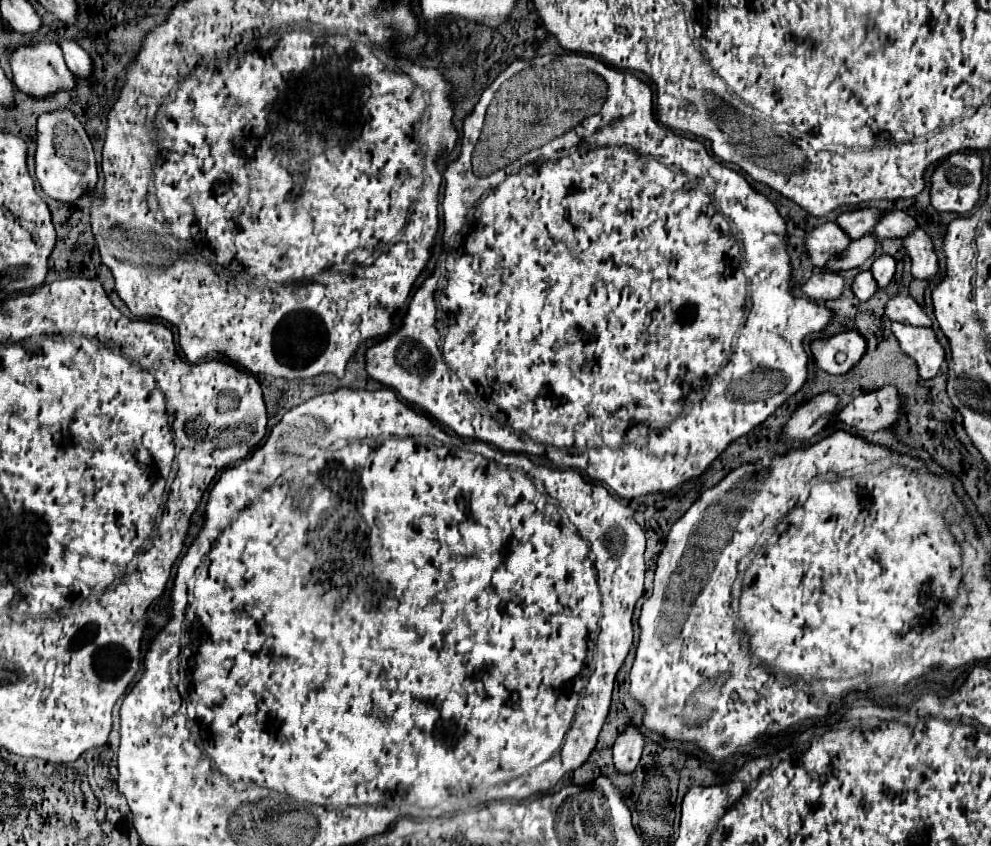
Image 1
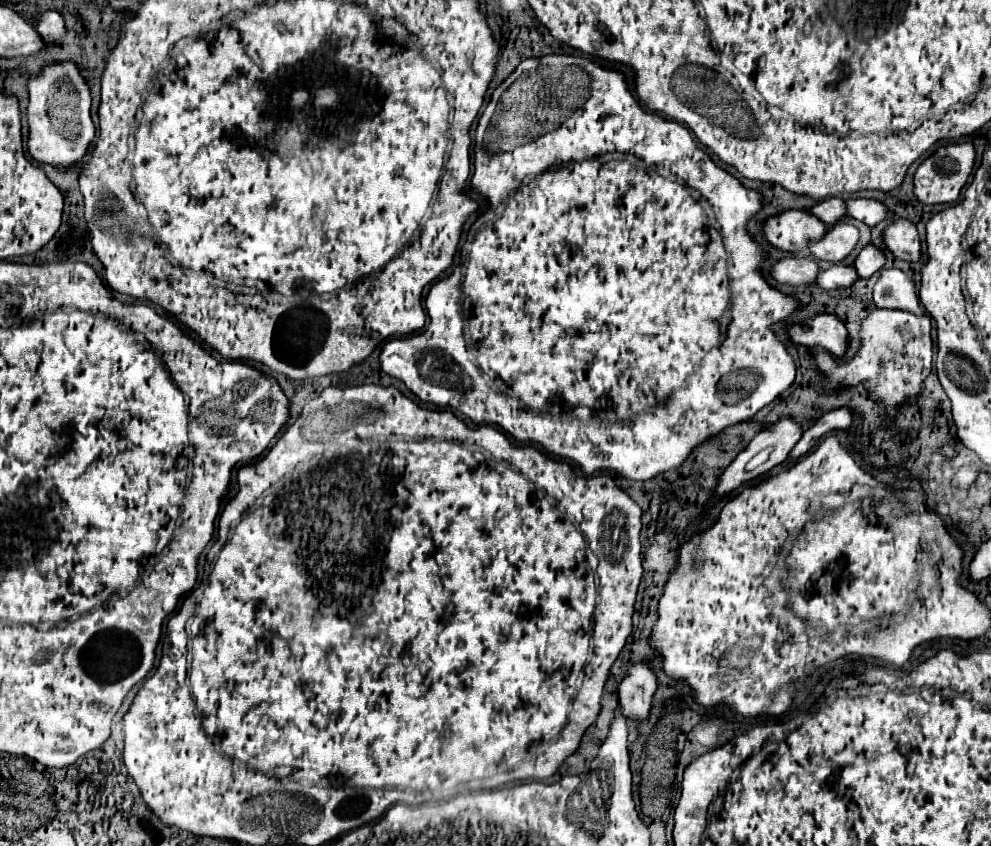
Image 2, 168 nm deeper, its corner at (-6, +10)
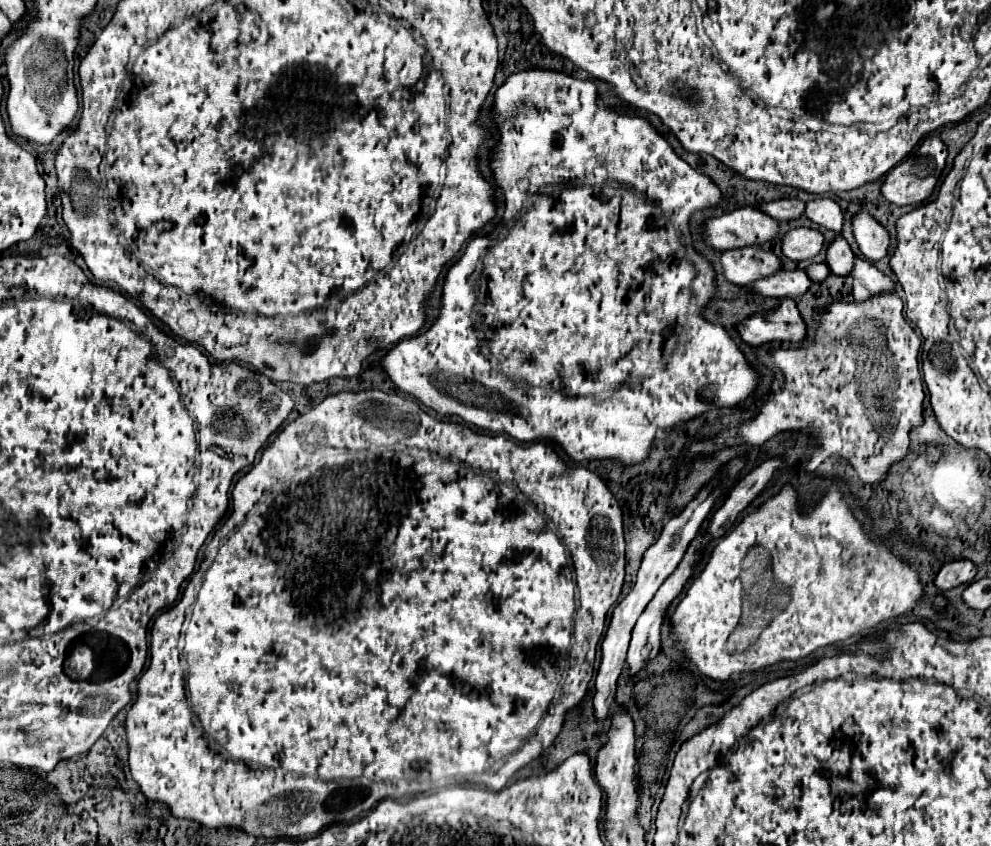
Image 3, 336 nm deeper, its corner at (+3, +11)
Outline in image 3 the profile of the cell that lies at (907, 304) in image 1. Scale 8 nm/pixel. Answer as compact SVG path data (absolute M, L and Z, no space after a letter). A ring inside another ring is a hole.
M858 259L854 269L852 269L852 277L854 277L854 299L856 301L868 301L870 297L874 297L874 293L894 293L896 291L896 281L892 279L892 275L880 271L878 267L874 267L870 261Z

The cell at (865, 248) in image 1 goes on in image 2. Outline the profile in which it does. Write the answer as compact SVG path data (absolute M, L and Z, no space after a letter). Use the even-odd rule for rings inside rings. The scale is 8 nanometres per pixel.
M835 224L831 226L825 236L817 242L811 242L807 248L817 260L825 262L841 262L857 244L859 232L851 224Z

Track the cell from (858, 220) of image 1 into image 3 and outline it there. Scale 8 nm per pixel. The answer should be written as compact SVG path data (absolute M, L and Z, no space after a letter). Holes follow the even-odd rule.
M780 199L780 201L762 203L760 209L770 217L774 217L776 221L794 221L802 217L802 209L806 209L806 203L800 199Z

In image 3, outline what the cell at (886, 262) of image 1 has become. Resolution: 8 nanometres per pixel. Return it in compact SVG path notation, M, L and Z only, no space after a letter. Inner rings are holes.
M836 237L828 247L828 265L832 273L836 275L850 275L850 269L854 269L856 255L852 247L846 243L844 237Z

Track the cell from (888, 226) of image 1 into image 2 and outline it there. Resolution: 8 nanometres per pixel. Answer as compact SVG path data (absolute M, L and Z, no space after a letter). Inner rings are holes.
M865 198L845 200L845 210L847 210L849 218L859 220L867 226L875 226L881 220L885 220L887 216L891 216L891 210L885 204L881 204L877 200L865 200Z

